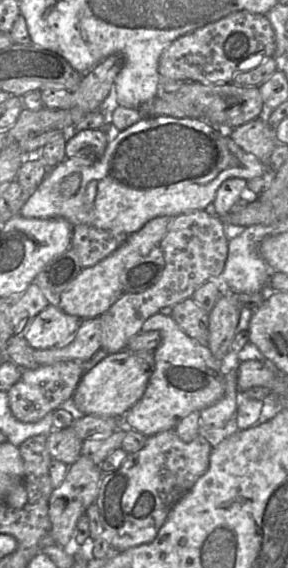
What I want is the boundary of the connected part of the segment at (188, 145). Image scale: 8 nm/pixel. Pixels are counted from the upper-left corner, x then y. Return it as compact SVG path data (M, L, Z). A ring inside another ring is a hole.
M143 116L132 126L111 135L99 160L90 162L83 158L70 157L50 169L19 214L25 218L36 219L62 217L73 226L86 224L112 232L132 234L155 217L176 217L205 210L213 203L219 186L227 179L241 178L248 181L267 172L267 165L240 148L226 130L204 119Z

